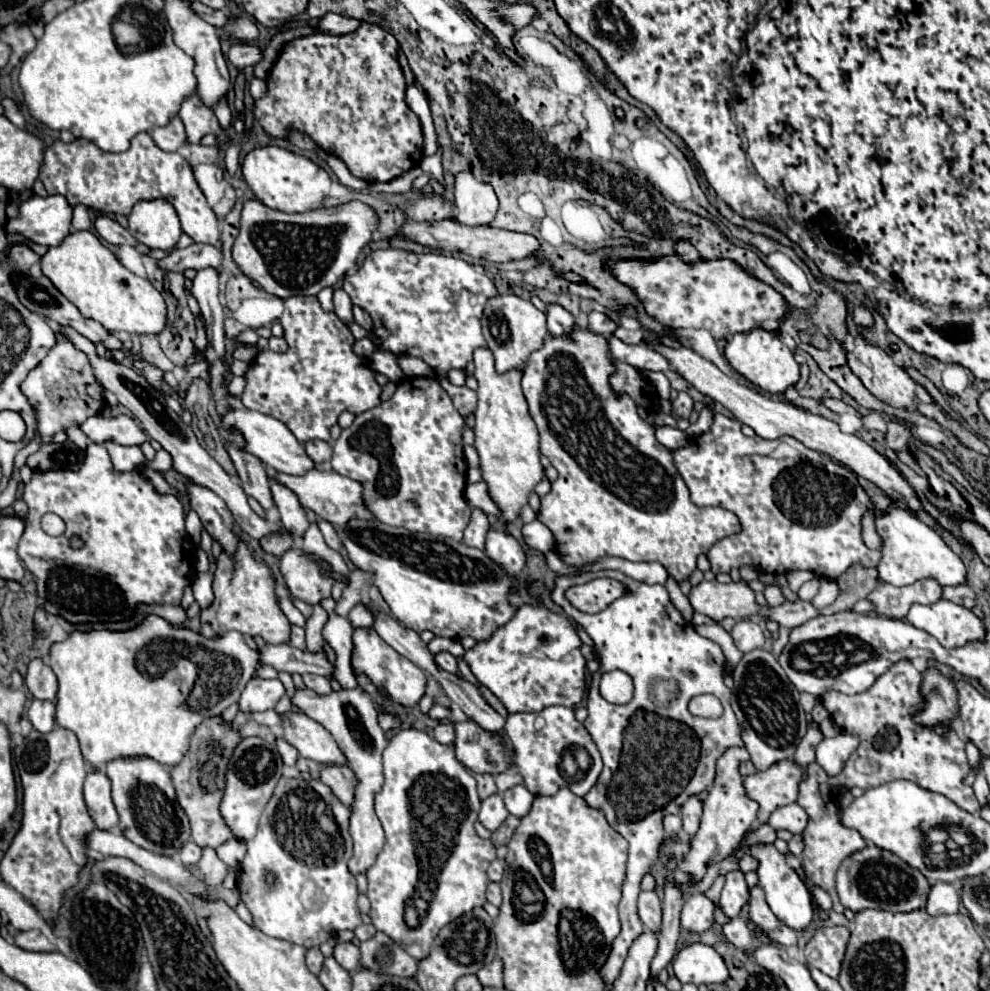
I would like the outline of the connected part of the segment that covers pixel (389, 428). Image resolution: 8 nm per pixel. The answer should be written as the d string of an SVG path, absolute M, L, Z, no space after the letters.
M403 378L391 400L381 402L373 410L357 414L353 424L341 432L333 446L331 466L335 472L363 484L365 504L379 522L403 526L413 532L461 540L471 514L471 506L465 500L467 462L461 440L463 424L463 416L453 408L451 398L435 378Z

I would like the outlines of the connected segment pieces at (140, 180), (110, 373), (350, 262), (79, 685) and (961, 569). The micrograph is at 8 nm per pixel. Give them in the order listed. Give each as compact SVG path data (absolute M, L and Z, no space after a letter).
M147 132L137 134L131 140L131 148L125 152L105 152L85 138L73 142L57 140L45 150L45 160L39 178L49 194L63 194L71 206L85 204L95 212L129 216L137 200L165 198L169 200L181 220L181 228L195 240L207 244L219 244L219 220L205 200L189 162L177 152L161 150Z
M51 324L53 330L57 334L61 334L67 342L73 342L73 346L77 346L77 350L85 350L87 358L89 358L89 366L93 366L93 374L97 374L97 380L103 384L103 388L111 390L119 404L123 404L125 408L129 408L133 412L133 416L141 422L141 426L145 428L145 432L157 440L171 456L173 456L173 468L187 476L189 480L201 484L201 486L207 486L209 490L213 490L217 496L221 496L227 504L227 508L231 510L233 518L237 520L237 524L241 526L243 532L247 532L251 538L263 538L267 534L273 534L273 532L279 532L279 524L273 524L273 522L267 522L263 518L259 518L251 506L247 504L247 494L241 490L239 484L235 484L229 474L221 468L221 464L217 464L209 454L207 450L197 442L193 430L189 424L185 424L165 402L165 398L153 390L153 402L151 402L151 386L149 382L137 374L133 368L129 366L123 366L123 364L117 364L115 360L107 360L105 356L99 356L97 350L95 350L95 344L91 340L87 340L85 336L77 334L77 330L69 330L69 326L57 326L57 324Z
M245 200L233 260L247 278L259 282L265 292L277 298L315 296L357 266L357 256L371 242L379 222L381 218L375 208L361 200L305 214L285 214L257 200Z
M147 614L145 620L139 626L129 628L129 630L121 630L121 632L113 632L113 630L87 630L87 632L81 632L81 630L75 630L75 632L69 634L67 640L55 642L51 646L51 668L59 678L55 718L57 718L59 726L69 728L69 730L73 730L77 734L83 758L93 768L101 770L105 762L109 762L109 760L113 760L117 756L151 756L157 762L161 762L163 766L173 766L187 752L189 736L193 734L197 724L201 724L209 716L221 714L227 706L235 704L237 698L241 696L243 688L247 686L247 682L257 674L257 666L273 666L275 670L285 670L285 672L291 672L291 674L295 674L295 672L299 672L299 674L311 672L311 674L319 674L319 676L325 676L325 678L333 678L335 676L335 664L327 658L325 650L309 652L309 650L301 650L301 648L295 648L295 646L289 646L289 644L275 644L275 646L273 644L265 644L263 648L259 648L253 638L249 638L245 634L237 634L237 630L231 630L229 634L223 634L221 638L205 638L201 632L195 632L195 630L191 630L187 626L173 626L171 622L167 622L167 620L163 620L163 618L155 616L155 614Z
M891 504L887 510L877 512L877 534L883 540L883 556L877 564L883 582L893 586L909 586L921 578L935 578L941 586L957 586L965 582L965 566L961 558L945 544L945 540L915 514L909 514L899 504Z

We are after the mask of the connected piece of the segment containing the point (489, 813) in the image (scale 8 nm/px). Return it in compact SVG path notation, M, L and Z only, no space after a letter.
M493 794L487 800L483 800L481 812L479 812L479 822L487 830L491 830L491 832L497 830L505 822L507 816L509 816L509 812L505 810L505 804L501 802L501 796L499 794Z

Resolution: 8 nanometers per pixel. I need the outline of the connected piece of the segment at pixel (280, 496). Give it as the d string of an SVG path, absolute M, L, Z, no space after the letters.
M273 482L271 492L273 492L273 500L279 508L283 528L289 530L295 538L303 536L305 530L309 528L309 522L307 522L301 502L297 502L297 494L293 494L293 490L285 490L285 486L281 486L281 482Z

